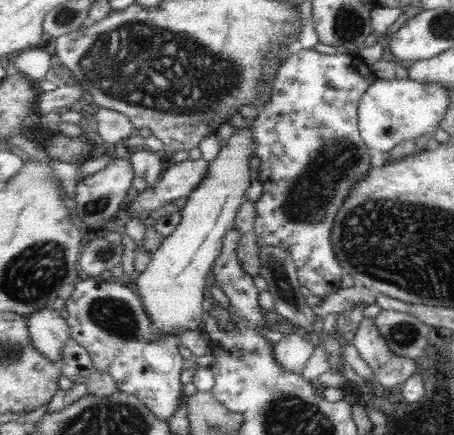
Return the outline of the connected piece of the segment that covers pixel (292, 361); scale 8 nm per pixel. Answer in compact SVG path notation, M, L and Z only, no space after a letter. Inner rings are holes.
M289 333L275 346L275 359L285 369L301 373L305 370L314 348L314 342L303 338L301 334Z

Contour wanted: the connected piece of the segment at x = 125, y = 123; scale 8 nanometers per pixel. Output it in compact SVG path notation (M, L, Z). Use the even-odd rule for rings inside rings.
M99 107L95 118L99 135L108 146L114 144L122 147L124 140L137 132L131 118L117 110Z

